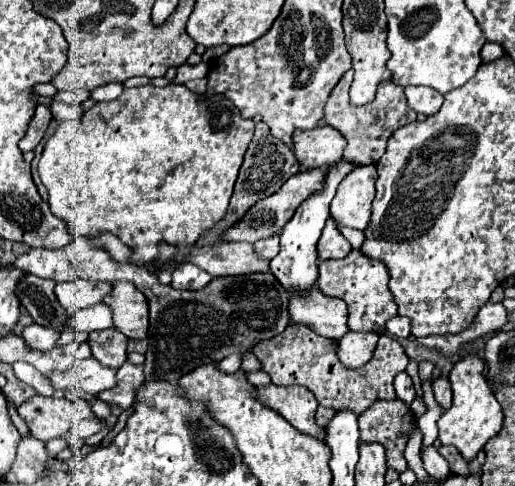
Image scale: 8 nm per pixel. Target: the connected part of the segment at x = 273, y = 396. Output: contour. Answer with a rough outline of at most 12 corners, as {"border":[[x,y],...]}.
{"border":[[270,384],[256,398],[300,432],[326,440],[306,388]]}

